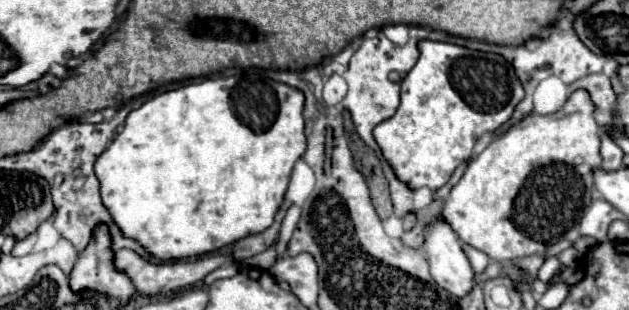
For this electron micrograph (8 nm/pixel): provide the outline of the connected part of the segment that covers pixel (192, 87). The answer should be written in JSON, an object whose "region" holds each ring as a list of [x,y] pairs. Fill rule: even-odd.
{"region":[[[245,72],[237,76],[227,76],[227,78],[209,78],[203,82],[193,82],[193,84],[179,86],[175,90],[153,96],[143,106],[127,114],[123,130],[115,136],[111,146],[95,162],[95,174],[101,182],[101,198],[105,202],[105,208],[111,212],[113,220],[117,222],[117,226],[127,238],[141,242],[159,260],[183,260],[183,258],[203,256],[219,248],[225,248],[249,234],[267,230],[273,224],[273,216],[283,202],[283,196],[291,178],[291,170],[307,148],[305,134],[303,134],[303,128],[305,128],[303,102],[305,102],[305,96],[301,90],[287,86],[283,82],[275,82],[257,72]]]}

